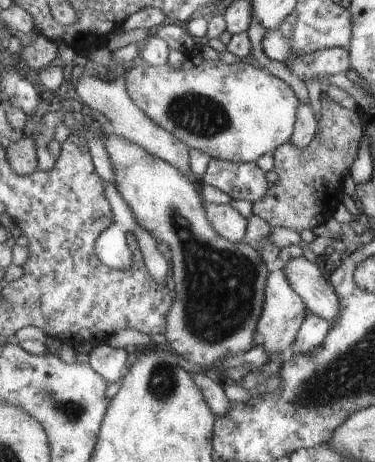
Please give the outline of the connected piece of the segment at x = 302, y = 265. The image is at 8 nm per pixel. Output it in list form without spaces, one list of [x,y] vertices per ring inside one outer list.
[[[304,256],[290,258],[282,268],[291,279],[296,293],[303,297],[308,308],[331,323],[337,324],[341,311],[336,288],[331,284],[320,262],[308,261]]]

